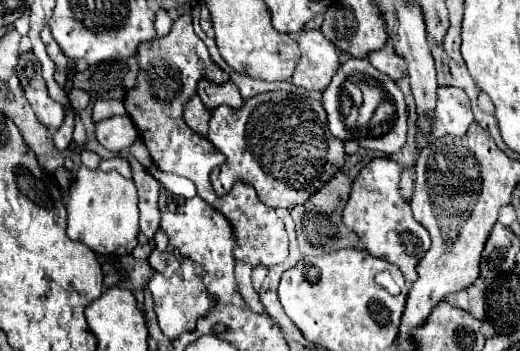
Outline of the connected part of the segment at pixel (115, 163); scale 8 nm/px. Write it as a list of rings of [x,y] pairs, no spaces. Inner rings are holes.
[[[115,156],[115,158],[111,158],[111,160],[103,160],[99,168],[101,168],[101,170],[117,170],[121,176],[131,178],[131,164],[129,164],[129,160],[123,158],[123,156]]]

